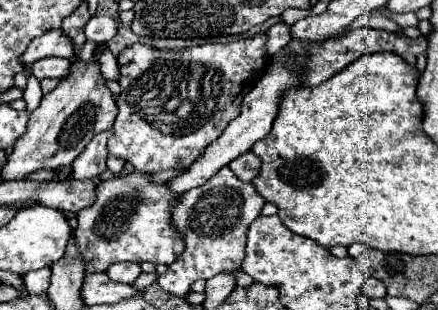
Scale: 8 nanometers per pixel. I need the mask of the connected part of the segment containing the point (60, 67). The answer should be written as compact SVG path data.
M47 57L47 59L39 59L31 65L33 75L37 79L61 79L69 75L69 67L71 67L71 59L61 59L61 57Z

